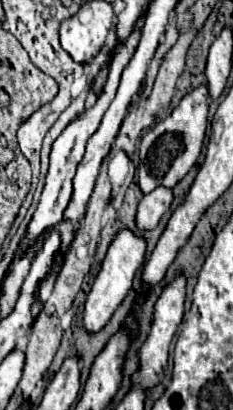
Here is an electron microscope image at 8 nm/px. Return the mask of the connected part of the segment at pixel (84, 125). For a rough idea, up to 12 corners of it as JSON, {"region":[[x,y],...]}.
{"region":[[142,19],[116,47],[104,93],[62,131],[18,253],[62,219],[88,137],[114,99]]}

